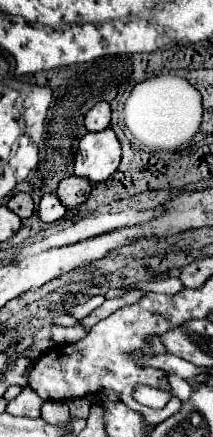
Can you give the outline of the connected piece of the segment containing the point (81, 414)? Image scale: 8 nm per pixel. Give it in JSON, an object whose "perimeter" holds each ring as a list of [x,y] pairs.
{"perimeter":[[[75,399],[75,401],[69,401],[69,409],[71,409],[71,415],[77,417],[77,419],[87,419],[89,415],[89,399]]]}

